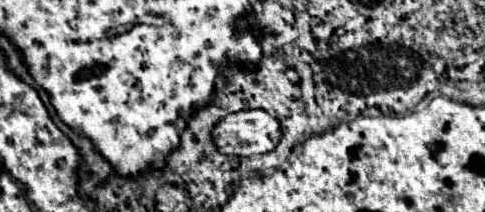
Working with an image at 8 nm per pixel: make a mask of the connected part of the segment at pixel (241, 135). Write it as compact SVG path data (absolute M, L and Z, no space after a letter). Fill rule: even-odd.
M242 110L228 114L214 128L214 142L218 150L236 156L272 152L280 138L280 120L266 110Z

